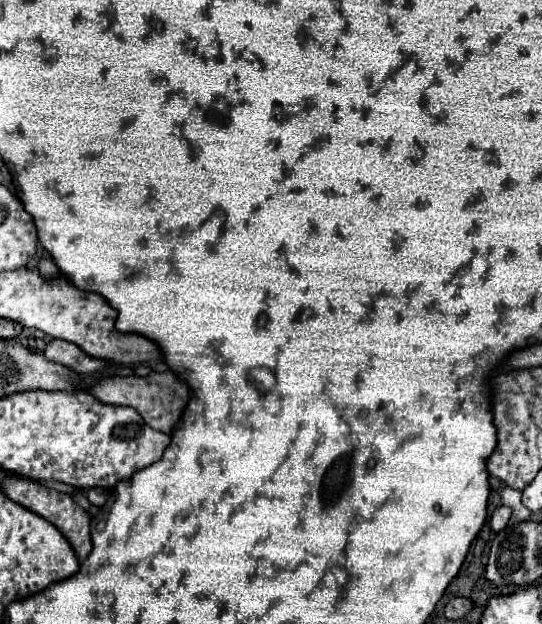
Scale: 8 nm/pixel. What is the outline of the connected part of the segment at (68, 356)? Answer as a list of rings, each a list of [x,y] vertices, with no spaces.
[[[51,340],[45,348],[45,358],[63,364],[75,372],[97,372],[107,366],[107,362],[89,358],[83,350],[79,350],[75,344],[67,340]]]

